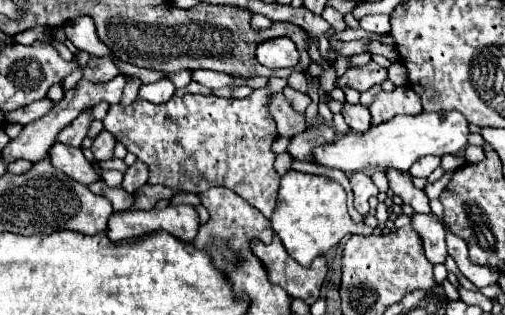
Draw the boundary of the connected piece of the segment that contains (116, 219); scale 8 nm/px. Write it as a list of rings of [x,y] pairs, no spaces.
[[[168,205],[166,209],[116,211],[108,219],[106,235],[112,241],[120,241],[154,231],[168,231],[180,241],[192,241],[198,233],[198,227],[198,213],[192,205]]]

